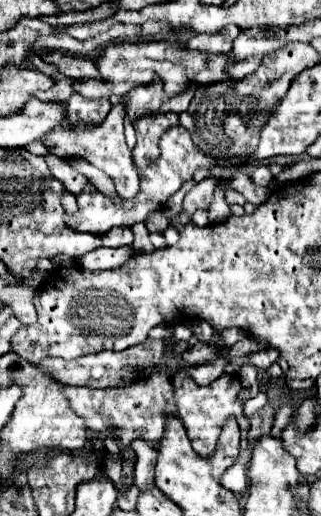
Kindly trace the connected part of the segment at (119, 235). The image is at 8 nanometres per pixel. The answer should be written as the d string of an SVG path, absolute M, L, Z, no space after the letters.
M115 227L107 235L103 235L101 239L103 239L105 247L123 247L123 245L131 245L133 243L133 237L127 237L127 235L129 235L127 229Z

